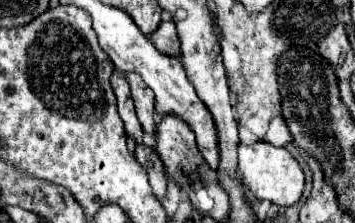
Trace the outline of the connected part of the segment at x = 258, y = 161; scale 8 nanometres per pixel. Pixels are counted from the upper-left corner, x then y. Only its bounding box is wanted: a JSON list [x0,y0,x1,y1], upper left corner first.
[238,140,304,206]

